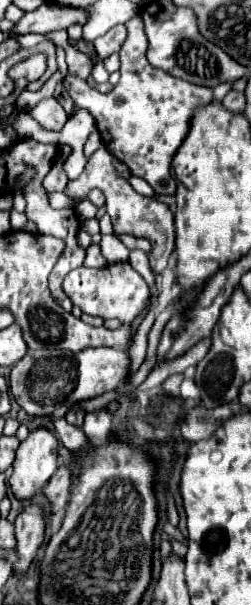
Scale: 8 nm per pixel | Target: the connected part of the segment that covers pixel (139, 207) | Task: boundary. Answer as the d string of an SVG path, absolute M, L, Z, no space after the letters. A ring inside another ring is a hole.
M101 146L89 158L89 162L87 162L85 170L81 172L81 176L77 180L71 180L67 184L65 194L69 194L71 198L75 198L79 202L83 198L83 190L91 190L91 188L103 190L103 194L107 198L107 214L111 216L115 234L129 234L129 236L145 238L145 240L151 242L153 248L147 254L149 256L149 266L153 270L153 274L161 274L167 268L169 256L171 256L171 252L175 248L175 226L171 226L171 214L173 212L163 202L153 200L153 198L145 198L145 196L137 194L127 180L119 178L119 174L113 168L111 152L105 146Z

